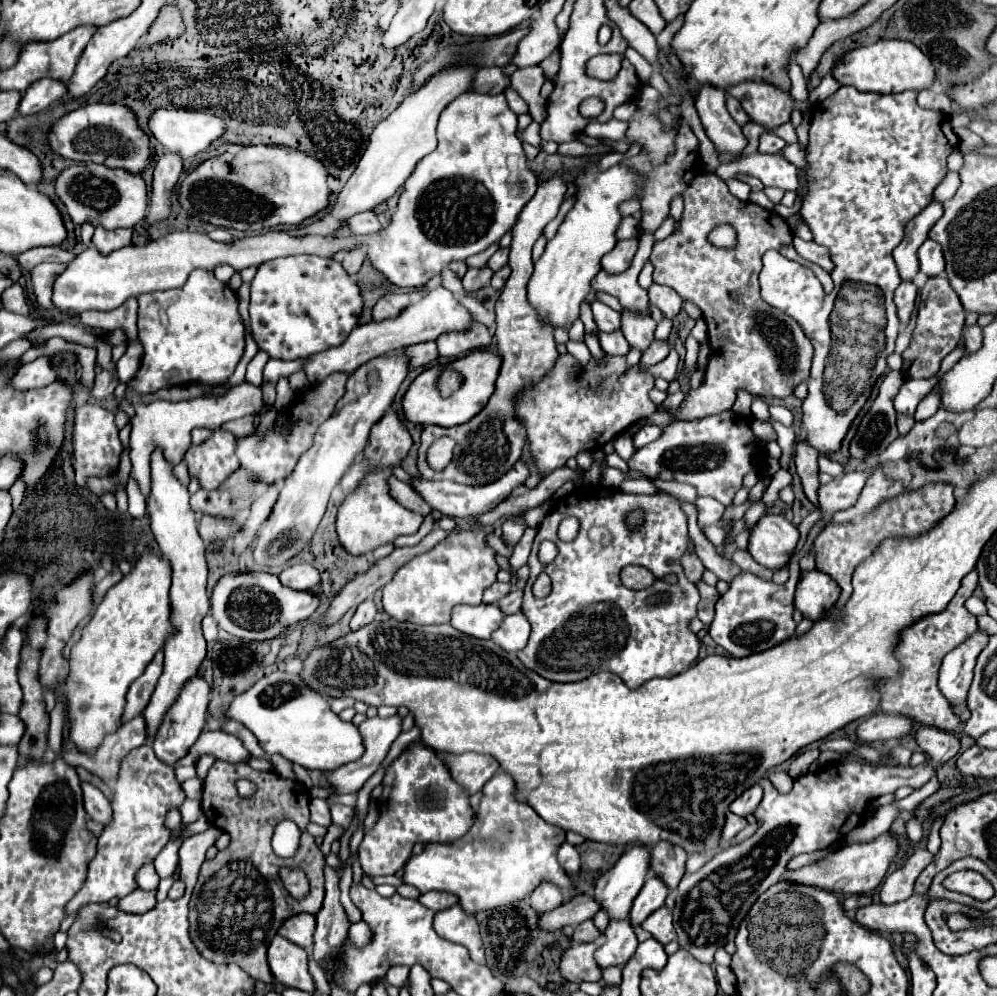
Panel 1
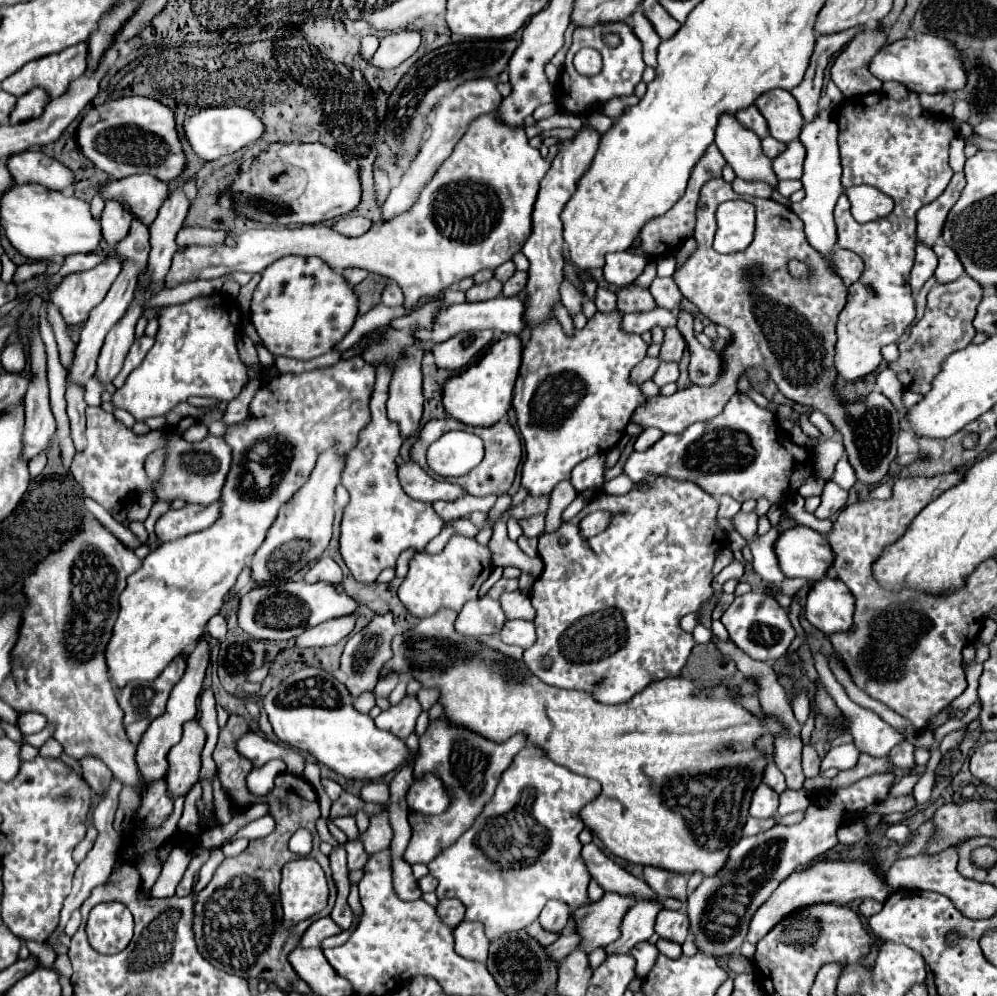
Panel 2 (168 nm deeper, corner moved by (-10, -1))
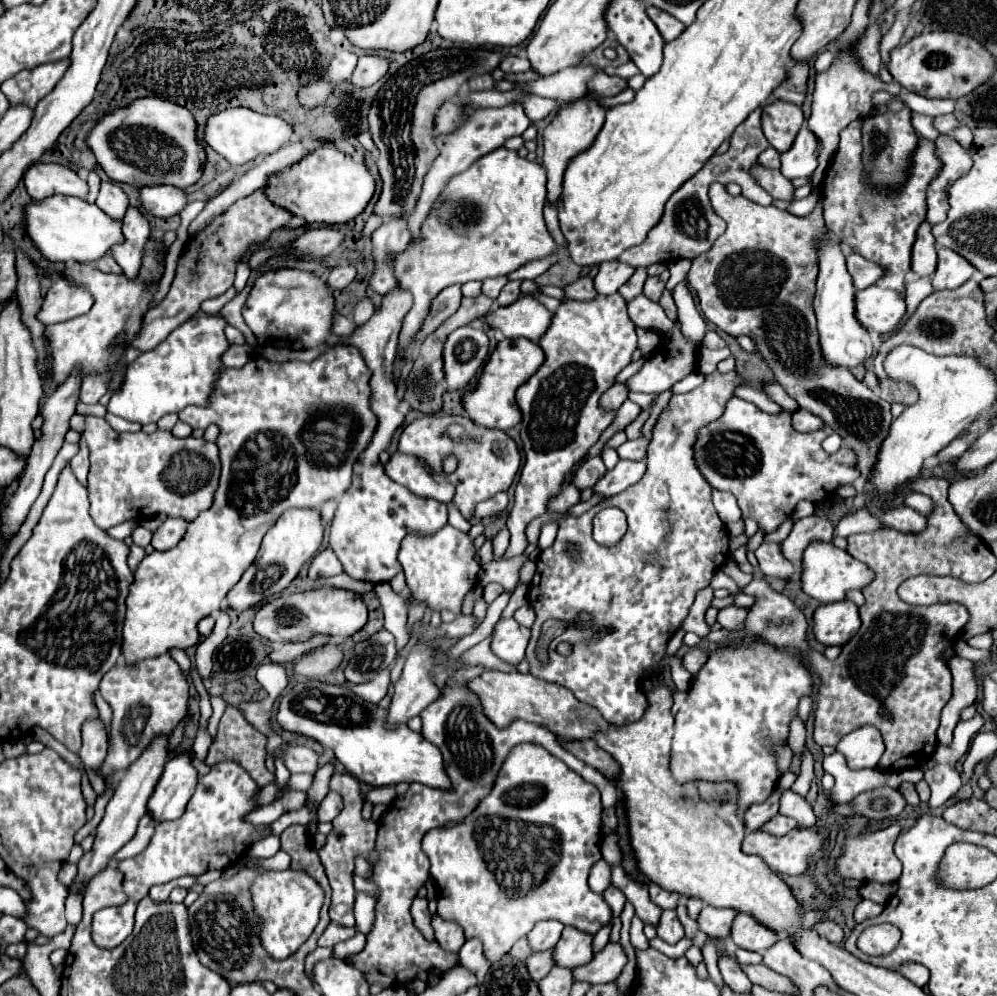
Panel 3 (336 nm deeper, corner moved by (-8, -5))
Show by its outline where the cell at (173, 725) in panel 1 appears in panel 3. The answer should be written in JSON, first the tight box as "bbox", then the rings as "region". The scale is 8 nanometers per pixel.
{"bbox":[148,749,198,821],"region":[[[180,749],[174,757],[168,759],[154,795],[148,801],[150,815],[156,821],[170,821],[184,813],[198,783],[198,773],[192,765],[192,757],[192,751]]]}

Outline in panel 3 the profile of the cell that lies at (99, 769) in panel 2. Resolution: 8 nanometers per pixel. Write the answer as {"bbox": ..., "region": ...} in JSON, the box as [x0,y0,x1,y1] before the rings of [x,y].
{"bbox":[80,721,108,773],"region":[[[92,721],[82,727],[82,749],[80,749],[80,759],[86,771],[98,773],[104,757],[108,753],[108,741],[106,741],[106,731],[102,721]]]}

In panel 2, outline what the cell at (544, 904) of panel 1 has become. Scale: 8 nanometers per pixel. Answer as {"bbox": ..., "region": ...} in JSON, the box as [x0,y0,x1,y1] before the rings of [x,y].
{"bbox":[538,899,570,933],"region":[[[552,899],[542,909],[538,921],[540,921],[542,929],[546,929],[550,933],[560,933],[566,927],[568,917],[570,917],[570,907],[566,903],[562,903],[562,901]]]}

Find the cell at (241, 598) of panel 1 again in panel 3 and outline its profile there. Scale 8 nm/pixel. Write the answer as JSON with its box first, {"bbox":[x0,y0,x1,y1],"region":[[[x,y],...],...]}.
{"bbox":[252,585,368,643],"region":[[[324,585],[324,587],[314,587],[302,593],[284,595],[260,605],[252,625],[254,625],[254,631],[266,641],[296,643],[296,641],[306,641],[310,635],[316,635],[316,633],[326,633],[342,639],[350,637],[352,633],[364,627],[366,619],[368,619],[368,611],[360,595],[346,589]]]}

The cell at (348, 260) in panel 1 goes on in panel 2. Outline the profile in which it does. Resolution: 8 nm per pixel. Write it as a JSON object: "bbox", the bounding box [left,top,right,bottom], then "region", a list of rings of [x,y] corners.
{"bbox":[342,269,368,287],"region":[[[344,269],[342,275],[344,275],[346,283],[348,283],[350,287],[354,287],[354,285],[358,285],[360,281],[364,281],[364,277],[368,275],[368,271],[366,271],[366,269]]]}

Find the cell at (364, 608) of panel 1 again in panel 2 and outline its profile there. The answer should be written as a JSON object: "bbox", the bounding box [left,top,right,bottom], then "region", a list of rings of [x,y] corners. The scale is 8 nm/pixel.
{"bbox":[342,613,396,697],"region":[[[390,613],[376,615],[368,627],[364,627],[360,633],[348,639],[344,653],[342,653],[342,671],[346,673],[346,687],[350,689],[352,697],[358,697],[362,691],[374,689],[378,683],[378,673],[382,671],[382,665],[390,661],[392,655],[392,639],[396,635],[396,625],[392,621]]]}

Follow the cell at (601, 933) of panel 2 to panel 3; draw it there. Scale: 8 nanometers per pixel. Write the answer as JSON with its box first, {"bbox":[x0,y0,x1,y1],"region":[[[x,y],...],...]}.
{"bbox":[554,927,594,967],"region":[[[564,927],[560,941],[554,947],[554,961],[556,965],[564,967],[580,967],[592,961],[594,951],[592,951],[592,935],[578,931],[576,927]]]}

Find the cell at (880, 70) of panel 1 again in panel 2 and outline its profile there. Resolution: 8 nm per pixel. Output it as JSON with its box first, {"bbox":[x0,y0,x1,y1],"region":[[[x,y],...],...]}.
{"bbox":[870,33,966,93],"region":[[[926,33],[904,37],[896,43],[886,45],[872,59],[870,71],[880,81],[900,81],[906,87],[910,87],[914,93],[950,93],[966,85],[962,57],[958,49],[954,49],[954,43],[936,35],[926,35]]]}

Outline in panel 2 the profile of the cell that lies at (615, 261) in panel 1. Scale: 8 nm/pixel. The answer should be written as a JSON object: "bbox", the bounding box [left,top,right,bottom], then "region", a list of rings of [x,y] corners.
{"bbox":[604,251,646,287],"region":[[[628,251],[610,253],[606,255],[604,279],[614,287],[624,287],[634,283],[634,279],[642,273],[644,267],[646,267],[646,259],[640,255],[632,255]]]}

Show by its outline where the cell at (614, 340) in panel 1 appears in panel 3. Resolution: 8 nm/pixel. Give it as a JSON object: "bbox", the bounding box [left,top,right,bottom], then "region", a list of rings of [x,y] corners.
{"bbox":[628,295,672,333],"region":[[[640,295],[636,299],[632,299],[628,303],[628,317],[630,321],[636,325],[636,327],[642,327],[642,329],[654,329],[658,333],[666,333],[666,331],[672,331],[672,323],[664,309],[654,303],[654,301],[648,301],[648,297]]]}

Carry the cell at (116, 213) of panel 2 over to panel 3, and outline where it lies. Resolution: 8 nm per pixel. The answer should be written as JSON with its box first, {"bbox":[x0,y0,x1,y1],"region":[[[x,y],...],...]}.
{"bbox":[96,183,128,221],"region":[[[102,183],[100,195],[96,199],[96,205],[114,221],[122,221],[124,219],[124,211],[128,209],[128,197],[126,193],[116,187],[116,183]]]}

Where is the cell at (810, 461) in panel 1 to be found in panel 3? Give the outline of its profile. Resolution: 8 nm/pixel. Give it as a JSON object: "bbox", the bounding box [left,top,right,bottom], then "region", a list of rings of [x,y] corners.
{"bbox":[792,409,824,433],"region":[[[798,409],[792,413],[792,427],[800,433],[808,433],[808,431],[816,431],[818,427],[822,427],[824,421],[820,421],[818,417],[814,417],[812,413],[804,411],[804,409]]]}

